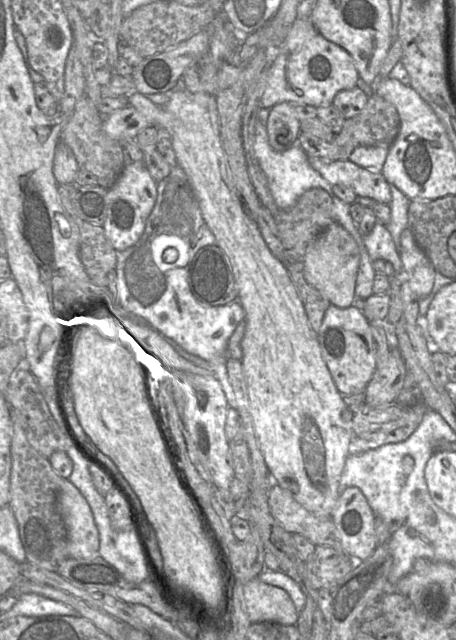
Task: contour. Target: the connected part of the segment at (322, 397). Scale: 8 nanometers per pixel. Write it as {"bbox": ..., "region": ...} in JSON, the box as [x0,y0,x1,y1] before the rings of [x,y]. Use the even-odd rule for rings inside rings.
{"bbox":[160,87,353,517],"region":[[[178,87],[170,92],[168,102],[160,107],[172,115],[169,134],[177,165],[188,178],[189,187],[198,202],[202,216],[216,238],[216,245],[229,259],[238,291],[238,301],[245,311],[241,362],[256,437],[271,478],[281,488],[290,491],[294,499],[308,511],[319,517],[331,517],[340,495],[340,476],[350,454],[350,443],[353,439],[351,423],[348,421],[351,412],[346,409],[344,399],[322,357],[317,333],[309,324],[304,304],[285,265],[272,254],[257,222],[248,213],[231,184],[220,137],[216,95],[191,92]]]}

